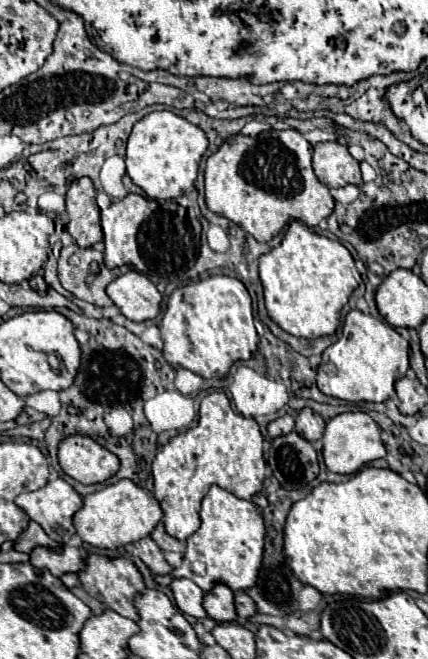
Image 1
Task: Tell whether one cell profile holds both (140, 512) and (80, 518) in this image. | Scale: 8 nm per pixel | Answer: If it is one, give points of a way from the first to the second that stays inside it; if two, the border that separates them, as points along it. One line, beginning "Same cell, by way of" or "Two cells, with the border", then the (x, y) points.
Same cell, by way of (110, 525)

